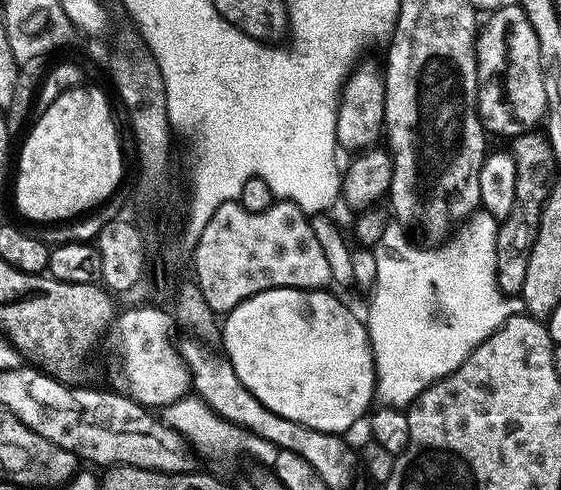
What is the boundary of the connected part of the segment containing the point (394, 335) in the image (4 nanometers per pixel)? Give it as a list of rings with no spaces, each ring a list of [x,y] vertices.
[[[478,209],[448,236],[449,240],[446,238],[440,245],[429,245],[433,247],[412,247],[405,236],[406,228],[400,222],[387,223],[373,251],[375,281],[371,288],[373,300],[369,303],[369,319],[367,315],[369,344],[377,370],[375,399],[378,404],[408,408],[423,389],[459,369],[471,352],[512,315],[525,311],[525,303],[520,297],[504,295],[497,284],[495,241],[498,226],[499,223],[488,212]]]

